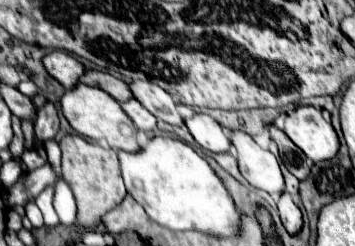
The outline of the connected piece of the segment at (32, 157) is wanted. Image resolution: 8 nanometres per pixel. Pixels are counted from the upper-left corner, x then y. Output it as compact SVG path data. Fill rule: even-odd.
M36 148L36 150L26 150L22 154L22 162L28 170L34 170L34 168L40 168L46 164L46 152L44 148Z

